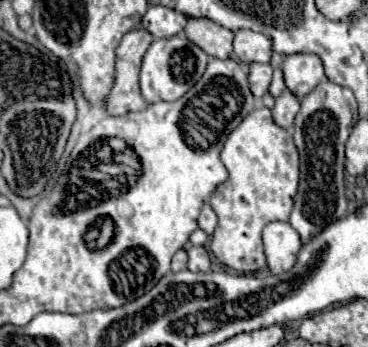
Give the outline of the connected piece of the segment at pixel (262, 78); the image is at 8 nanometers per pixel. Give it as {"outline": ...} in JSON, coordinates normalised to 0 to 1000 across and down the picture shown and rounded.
{"outline":[[[685,182],[679,187],[679,262],[690,280],[712,280],[739,233],[739,187]]]}

